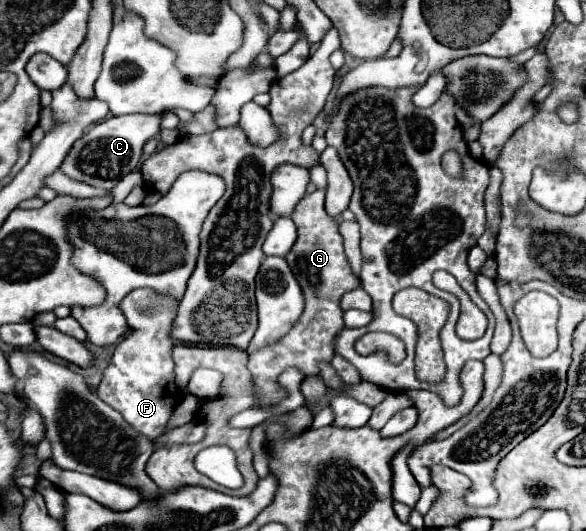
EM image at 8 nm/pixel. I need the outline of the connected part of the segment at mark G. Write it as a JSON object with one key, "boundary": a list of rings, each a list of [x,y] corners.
{"boundary":[[[315,190],[305,194],[305,198],[297,204],[295,214],[291,216],[297,226],[297,240],[285,260],[289,262],[297,282],[301,284],[305,296],[303,318],[293,326],[287,338],[275,342],[275,346],[267,346],[249,356],[249,370],[255,386],[255,408],[269,408],[289,396],[289,392],[279,384],[279,374],[287,368],[297,368],[305,378],[319,376],[319,364],[331,362],[333,358],[333,340],[345,328],[343,310],[339,300],[345,292],[355,290],[359,280],[353,276],[351,266],[343,254],[343,238],[339,234],[339,224],[325,212],[325,190]]]}

